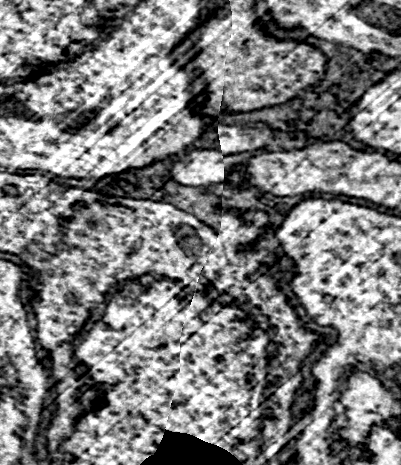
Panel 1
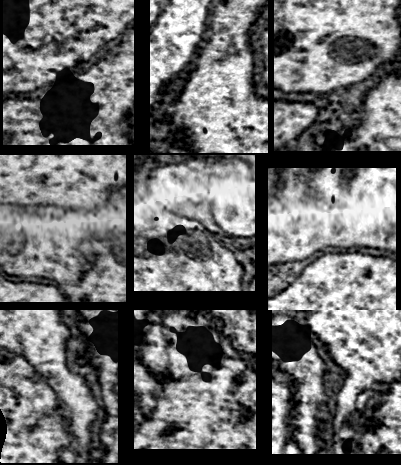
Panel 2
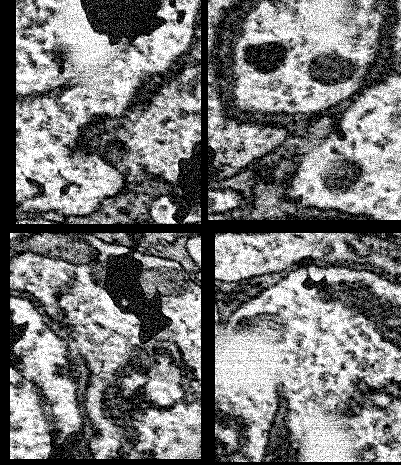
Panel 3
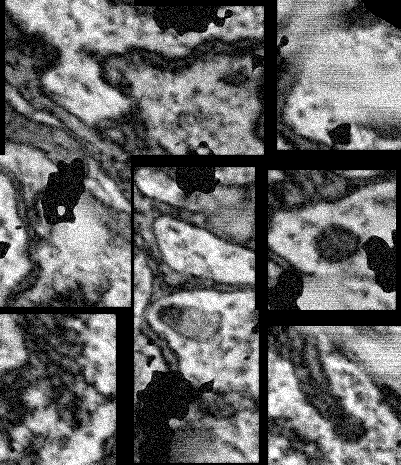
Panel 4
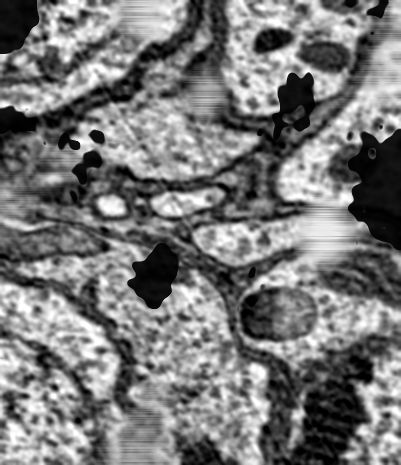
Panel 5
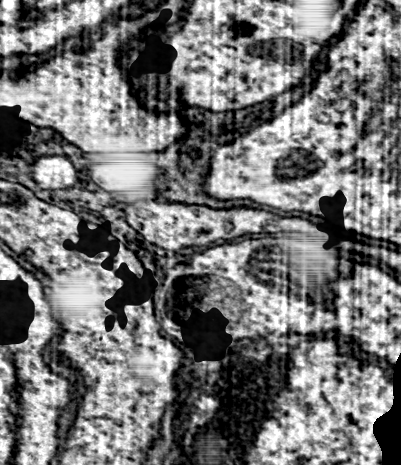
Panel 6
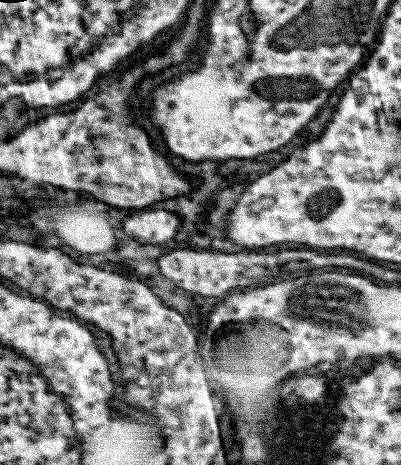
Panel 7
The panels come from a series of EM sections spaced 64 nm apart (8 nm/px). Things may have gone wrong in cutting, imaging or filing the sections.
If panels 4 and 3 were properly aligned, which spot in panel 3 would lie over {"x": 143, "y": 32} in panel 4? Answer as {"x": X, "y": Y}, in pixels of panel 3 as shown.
{"x": 79, "y": 93}

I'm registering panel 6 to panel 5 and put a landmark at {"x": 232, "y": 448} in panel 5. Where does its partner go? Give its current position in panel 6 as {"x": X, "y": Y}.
{"x": 139, "y": 427}

